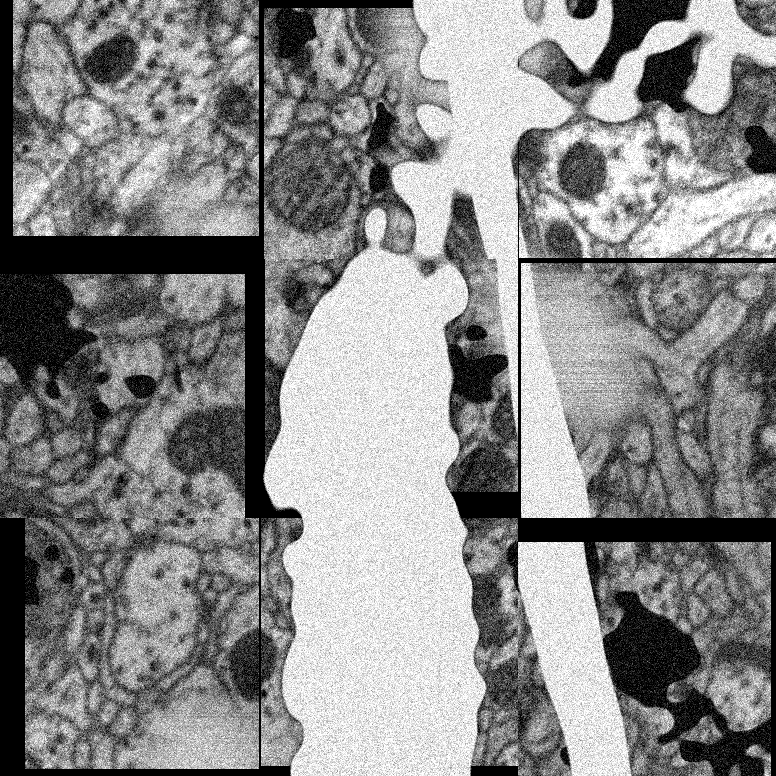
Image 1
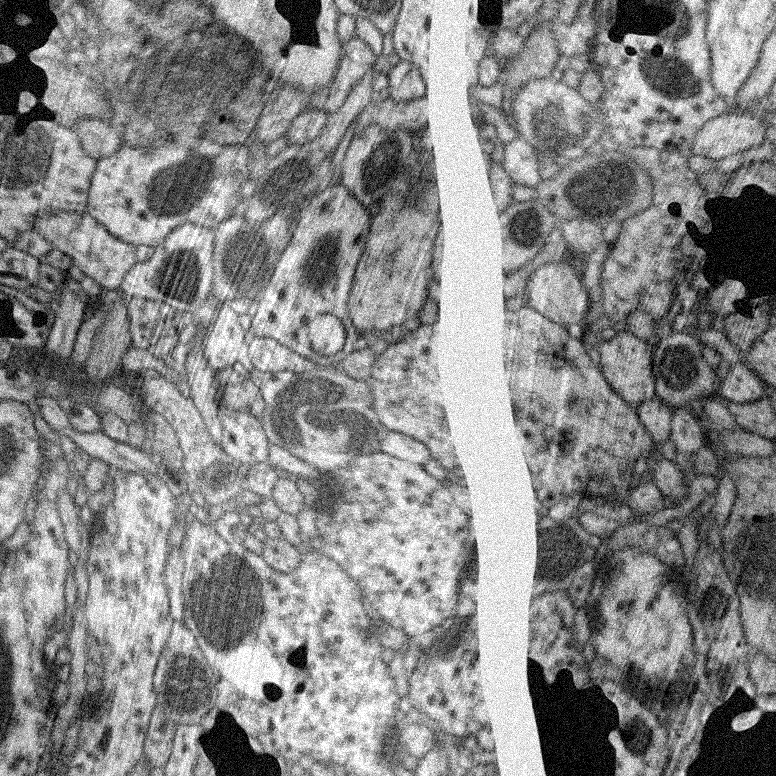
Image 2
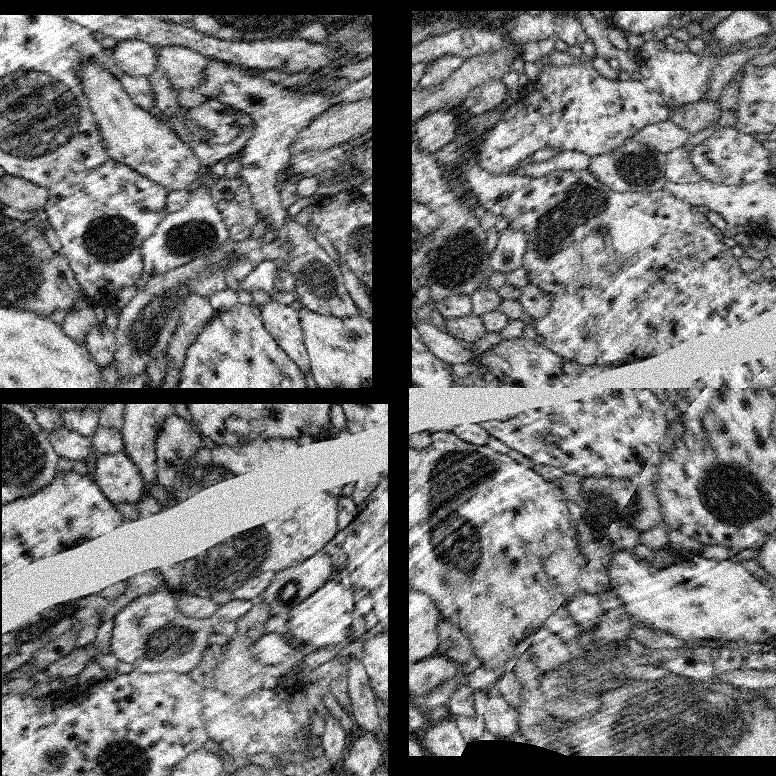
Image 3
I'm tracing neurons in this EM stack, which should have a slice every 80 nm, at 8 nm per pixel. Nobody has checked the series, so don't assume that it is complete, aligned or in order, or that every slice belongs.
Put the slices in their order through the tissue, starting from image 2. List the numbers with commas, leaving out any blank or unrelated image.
2, 3, 1

